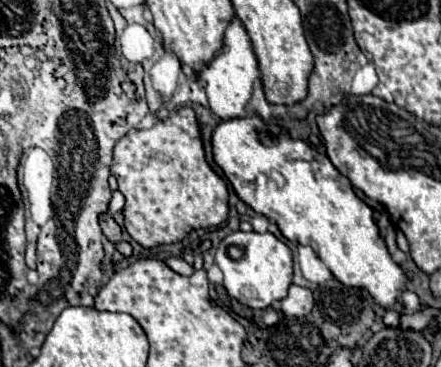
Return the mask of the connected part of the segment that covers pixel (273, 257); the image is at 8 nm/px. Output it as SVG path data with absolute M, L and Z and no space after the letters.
M233 232L219 242L215 262L223 272L223 286L231 298L249 308L269 308L273 302L287 296L293 278L291 250L271 232Z

